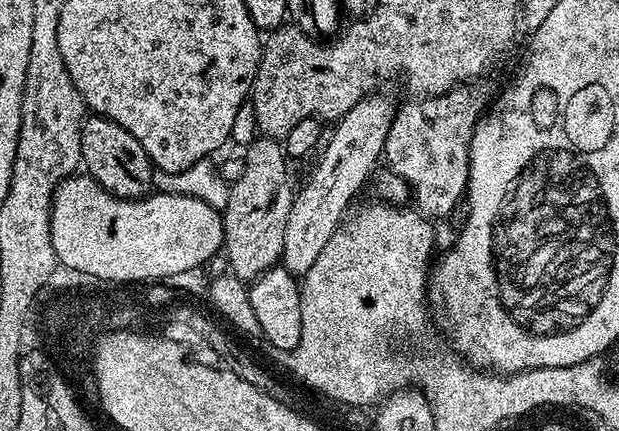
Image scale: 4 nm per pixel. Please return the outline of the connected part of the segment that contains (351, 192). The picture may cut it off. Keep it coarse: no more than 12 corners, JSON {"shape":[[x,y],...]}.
{"shape":[[396,104],[335,122],[295,194],[280,262],[305,276],[383,156]]}

